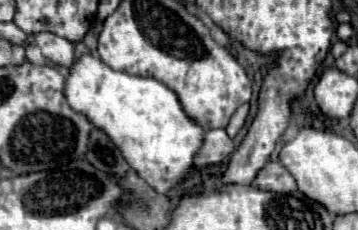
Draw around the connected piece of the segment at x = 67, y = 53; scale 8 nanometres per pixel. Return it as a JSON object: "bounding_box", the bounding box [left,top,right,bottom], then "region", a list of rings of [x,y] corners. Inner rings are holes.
{"bounding_box":[30,33,76,67],"region":[[[38,33],[38,35],[30,35],[32,45],[40,47],[42,53],[56,65],[64,65],[64,67],[72,67],[76,61],[76,53],[74,53],[74,43],[60,37],[60,35],[52,35],[52,33]]]}

